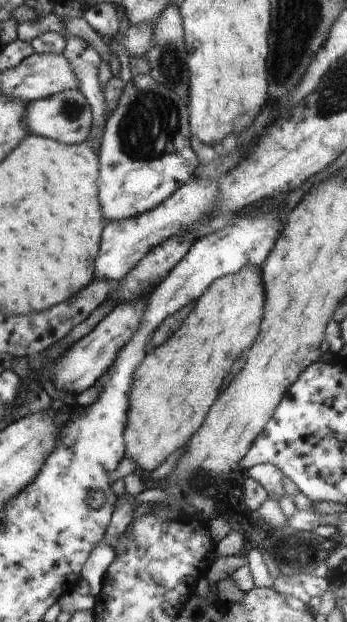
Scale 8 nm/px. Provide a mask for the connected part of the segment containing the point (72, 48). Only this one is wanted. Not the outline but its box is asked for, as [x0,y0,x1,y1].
[64,35,112,140]

